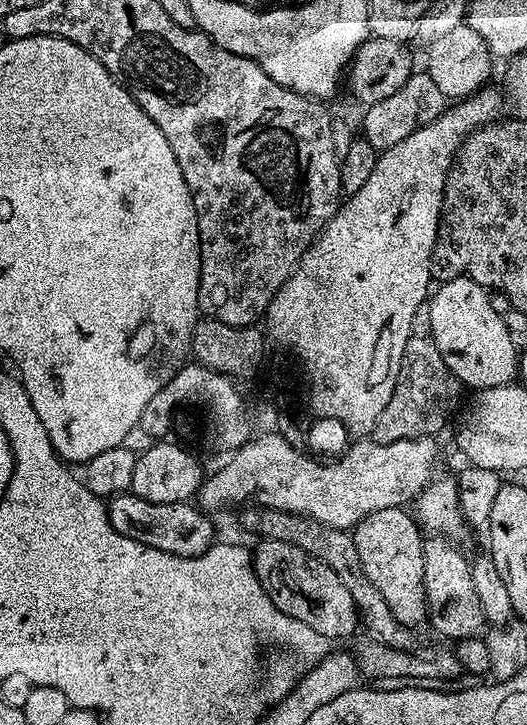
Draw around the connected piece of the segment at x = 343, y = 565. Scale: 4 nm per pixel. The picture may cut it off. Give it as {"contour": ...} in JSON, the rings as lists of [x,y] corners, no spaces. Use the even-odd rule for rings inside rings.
{"contour":[[[248,506],[241,512],[244,512],[240,516],[241,522],[250,531],[257,532],[257,537],[266,540],[277,540],[278,542],[290,542],[290,546],[298,546],[302,550],[306,550],[311,556],[326,562],[326,566],[330,566],[337,572],[342,580],[346,582],[348,589],[355,598],[359,611],[363,613],[363,623],[365,620],[368,623],[369,630],[376,635],[373,637],[379,638],[383,643],[393,646],[404,646],[409,643],[407,641],[408,636],[404,633],[407,631],[394,618],[390,606],[384,601],[382,594],[374,586],[374,582],[364,573],[364,567],[358,558],[356,541],[351,531],[328,526],[320,520],[311,520],[309,516],[299,516],[293,512],[283,512],[277,508]]]}

